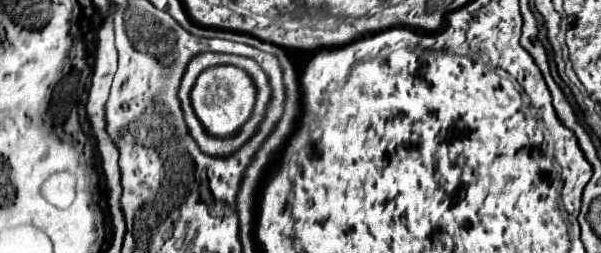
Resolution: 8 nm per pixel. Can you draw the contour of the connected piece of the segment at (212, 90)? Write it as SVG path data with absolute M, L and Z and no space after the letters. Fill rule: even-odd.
M216 66L204 70L194 84L194 110L202 126L214 136L232 136L252 112L256 88L246 72L234 66ZM226 86L226 88L222 88Z

